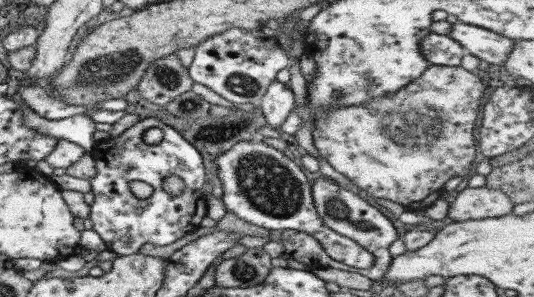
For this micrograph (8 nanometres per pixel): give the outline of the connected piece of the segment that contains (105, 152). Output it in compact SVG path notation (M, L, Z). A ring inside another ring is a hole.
M149 117L135 123L127 131L121 133L119 137L110 138L106 141L97 142L91 152L97 175L91 179L91 193L95 196L93 204L90 205L90 219L93 223L92 229L98 233L105 243L107 250L115 252L119 256L129 256L137 254L141 246L150 243L151 246L166 246L181 239L187 233L195 231L200 227L201 220L207 216L207 205L205 204L205 194L202 187L208 182L208 175L203 165L201 153L187 142L179 132L172 126L165 125L159 119ZM157 128L163 132L163 139L157 145L147 145L143 141L143 136L148 129ZM169 176L177 176L185 182L185 191L181 196L169 195L163 191L163 180ZM132 181L143 181L149 184L155 191L151 197L139 199L131 193L129 183Z

